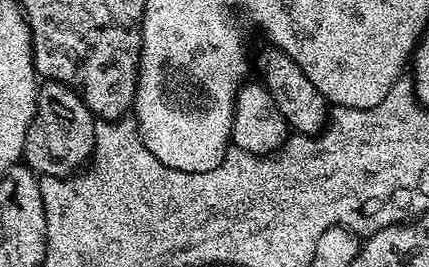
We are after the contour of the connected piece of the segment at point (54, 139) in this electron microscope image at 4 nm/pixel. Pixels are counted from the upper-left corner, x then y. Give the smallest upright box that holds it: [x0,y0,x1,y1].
[24,81,97,177]

